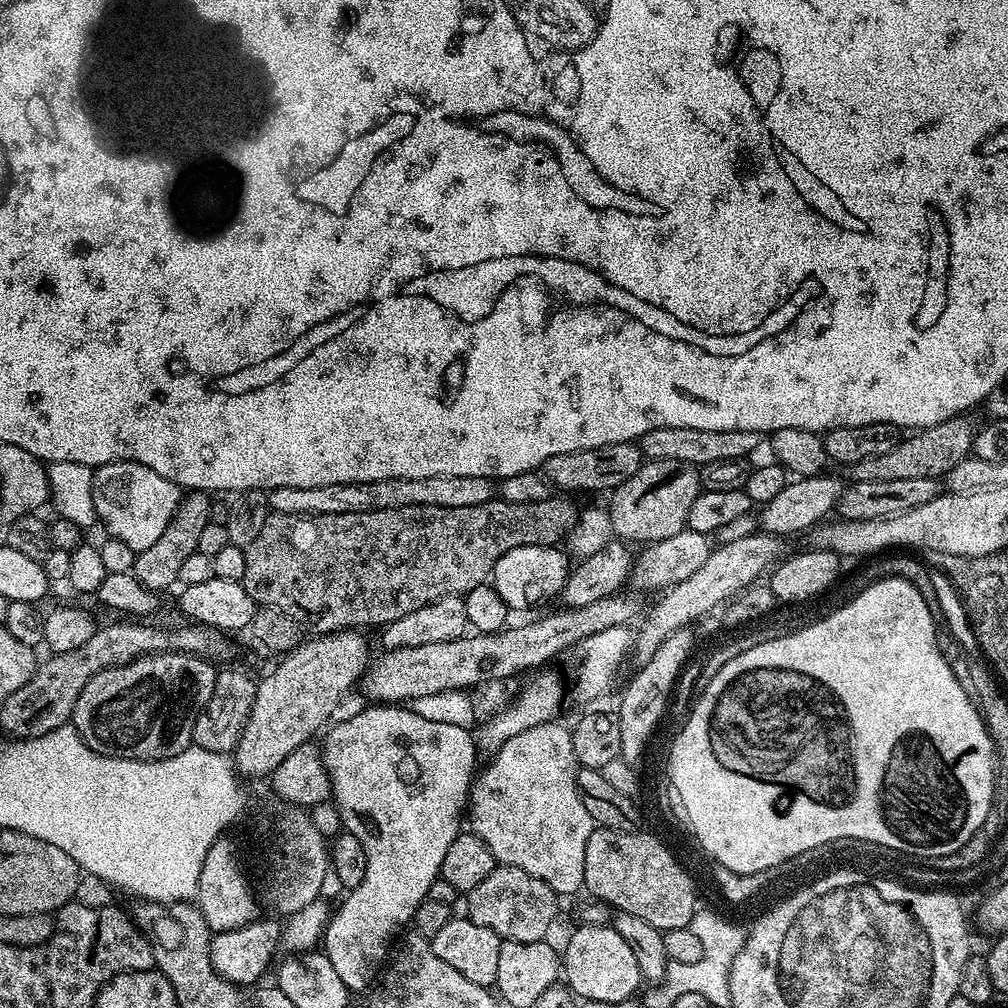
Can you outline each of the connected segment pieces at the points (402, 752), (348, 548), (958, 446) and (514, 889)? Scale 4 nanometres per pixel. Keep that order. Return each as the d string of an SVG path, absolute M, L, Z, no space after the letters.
M370 706L366 710L354 714L354 718L333 723L327 729L327 732L329 731L328 737L325 738L324 744L322 743L324 768L328 772L329 782L332 783L331 799L340 812L340 823L343 831L354 834L358 838L358 842L362 842L362 846L366 846L366 878L339 901L339 904L341 903L340 909L337 912L335 909L331 913L328 929L324 932L322 941L322 951L324 955L330 958L330 966L334 966L338 978L342 978L342 982L348 987L349 993L352 994L363 993L379 977L389 959L390 949L393 947L394 941L401 935L402 930L411 925L414 910L418 910L420 903L428 899L430 886L439 877L442 858L446 858L446 850L450 850L450 842L454 842L454 838L459 836L462 831L460 816L462 820L466 809L469 807L474 777L478 772L478 767L476 768L478 744L473 733L471 736L460 724L451 724L448 720L431 720L430 717L423 716L420 712L411 712L408 708L411 707Z
M549 494L542 502L526 502L525 504L511 504L499 498L488 500L478 506L402 506L401 508L387 508L386 510L374 510L373 512L347 512L346 514L326 514L323 516L295 516L294 514L282 514L277 512L269 514L262 530L244 549L246 554L246 574L243 578L243 586L246 594L257 606L265 608L277 608L290 618L294 618L305 629L313 628L316 634L326 632L342 632L345 630L369 630L379 629L385 624L403 618L406 614L426 606L443 596L463 596L464 593L474 590L474 586L489 583L494 566L502 554L514 550L518 546L546 546L547 548L559 545L574 530L575 524L580 520L581 509L576 508L575 499L564 494Z
M963 415L950 418L946 422L938 422L929 428L913 431L894 446L894 450L886 450L886 454L874 454L874 458L862 458L862 462L854 462L843 469L845 481L858 482L895 482L902 478L930 478L940 480L947 476L958 462L962 462L972 452L974 428L964 421Z
M497 864L493 872L486 874L483 882L478 882L474 890L466 893L466 900L467 919L478 922L478 926L494 930L501 940L514 942L538 942L545 939L562 903L558 893L546 886L542 878L534 878L534 874L526 874L526 870L518 870L518 866L509 864Z

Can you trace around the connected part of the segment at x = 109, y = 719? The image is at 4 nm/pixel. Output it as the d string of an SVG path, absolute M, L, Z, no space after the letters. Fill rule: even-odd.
M157 652L155 656L141 656L140 659L131 660L128 664L123 664L117 668L107 668L98 674L94 674L94 678L90 678L90 682L86 682L82 694L78 694L78 702L74 706L70 722L78 730L81 738L84 739L84 744L90 746L90 750L94 750L103 756L115 756L117 760L165 760L171 756L177 756L192 744L194 722L200 711L206 706L206 702L210 702L210 694L214 694L217 671L218 668L215 663L199 656L187 656L185 652Z

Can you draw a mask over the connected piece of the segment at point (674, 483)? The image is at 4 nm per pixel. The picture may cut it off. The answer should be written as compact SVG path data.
M649 460L641 463L634 478L626 478L622 486L613 488L612 501L606 504L610 526L621 541L633 540L636 546L647 546L662 538L674 538L688 526L690 506L700 496L700 473L691 464L673 460Z

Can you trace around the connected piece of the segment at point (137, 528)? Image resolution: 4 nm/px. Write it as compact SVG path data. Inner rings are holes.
M115 460L102 464L92 473L92 511L95 519L104 523L109 537L126 542L130 550L150 550L162 530L174 518L174 510L180 505L182 489L170 478L154 474L150 466L142 466L133 460Z

